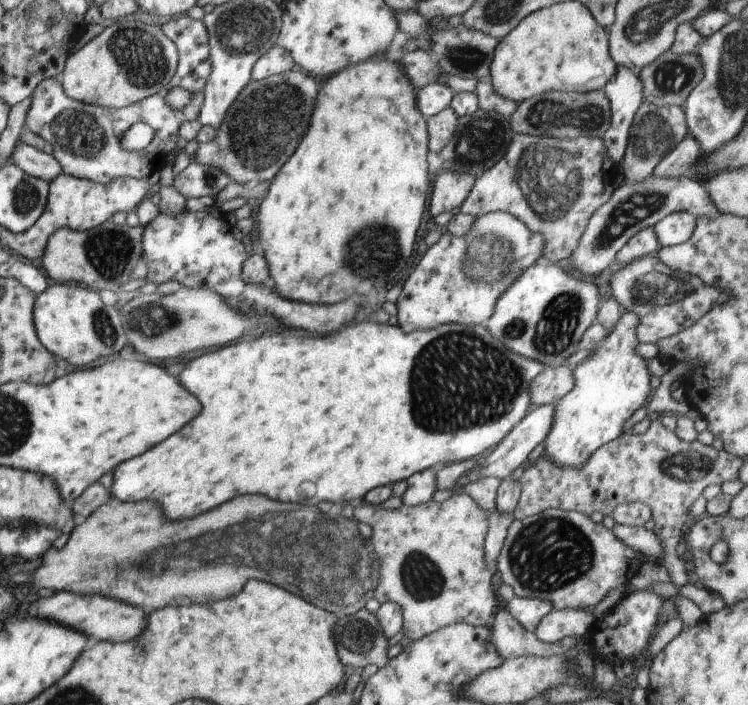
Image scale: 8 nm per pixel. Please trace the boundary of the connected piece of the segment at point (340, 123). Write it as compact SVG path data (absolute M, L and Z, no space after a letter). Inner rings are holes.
M378 54L364 62L344 68L326 82L326 86L320 90L308 136L276 174L276 178L269 184L266 197L260 201L257 223L259 240L268 262L269 280L273 282L276 294L280 294L282 298L306 304L336 304L344 298L360 298L360 294L372 294L372 290L380 290L380 286L388 286L388 282L392 282L393 278L400 278L400 270L404 270L405 263L412 254L416 230L420 226L422 212L428 200L430 180L426 154L429 152L429 136L426 118L416 104L416 89L404 74L398 60L387 59L385 55Z

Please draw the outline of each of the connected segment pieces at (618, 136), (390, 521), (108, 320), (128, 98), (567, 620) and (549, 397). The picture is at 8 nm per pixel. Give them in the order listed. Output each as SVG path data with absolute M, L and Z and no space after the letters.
M618 66L614 78L603 89L611 106L612 124L602 136L609 158L618 165L623 160L632 122L643 104L642 80L626 66Z
M456 492L444 502L430 501L418 506L401 505L398 508L380 508L362 500L351 500L354 520L365 522L372 528L374 558L380 562L380 578L371 597L380 603L396 602L403 612L403 632L416 641L435 633L445 626L466 623L470 626L492 625L500 600L485 557L485 538L488 532L489 512L482 510L470 496Z
M50 284L42 294L37 294L34 322L40 342L76 368L116 355L126 344L126 328L116 308L104 304L96 292L77 284Z
M129 16L114 21L98 36L84 44L80 50L76 50L68 58L67 68L63 70L59 79L63 83L66 93L73 99L109 110L119 110L122 107L134 105L153 94L158 94L172 80L178 59L176 45L164 34L162 27L148 26L140 20L135 20L134 16Z
M552 609L548 616L542 618L533 633L540 642L545 643L553 643L566 637L582 637L595 619L590 609Z
M548 366L530 384L530 404L533 407L555 405L574 388L573 367Z

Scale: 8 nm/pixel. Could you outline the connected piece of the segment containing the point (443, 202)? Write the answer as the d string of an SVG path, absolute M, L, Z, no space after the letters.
M441 172L432 186L430 196L430 214L438 216L442 212L450 212L460 207L468 198L475 183L474 174L456 174L456 172Z

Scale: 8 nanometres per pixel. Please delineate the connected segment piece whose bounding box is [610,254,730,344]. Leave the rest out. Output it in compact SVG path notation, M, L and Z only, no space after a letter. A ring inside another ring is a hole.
M656 254L633 260L610 278L614 300L640 318L636 336L640 343L655 344L694 326L718 304L730 302L730 292L718 286L706 286L698 276L672 270Z

